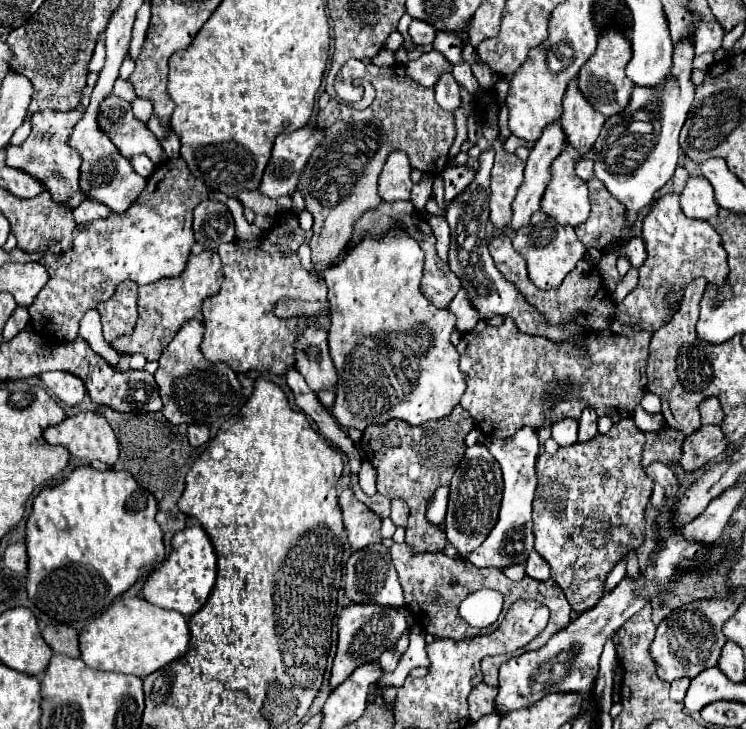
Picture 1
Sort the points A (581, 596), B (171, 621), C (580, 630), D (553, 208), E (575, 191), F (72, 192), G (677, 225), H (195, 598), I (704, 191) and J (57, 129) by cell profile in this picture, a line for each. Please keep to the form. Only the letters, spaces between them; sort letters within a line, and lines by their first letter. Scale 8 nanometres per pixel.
A
B
C
D E
F J
G
H
I

